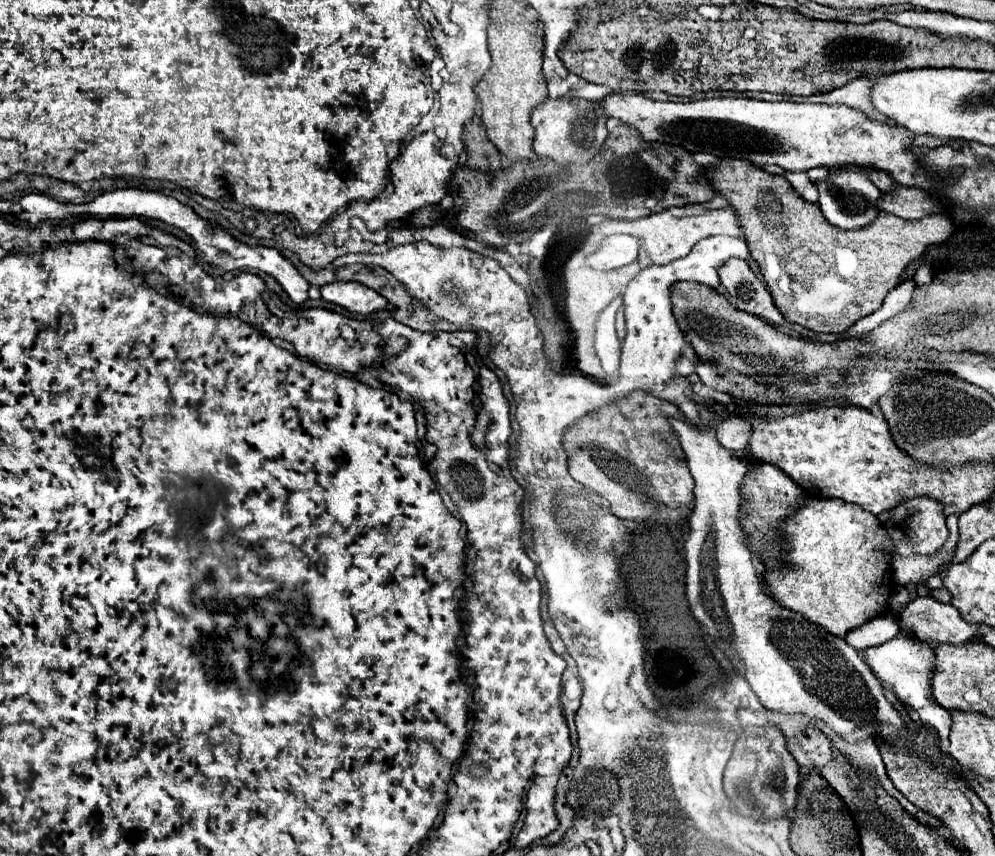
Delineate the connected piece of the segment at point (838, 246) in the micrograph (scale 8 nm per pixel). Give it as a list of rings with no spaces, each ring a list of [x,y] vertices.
[[[724,159],[718,165],[710,165],[706,173],[714,189],[740,213],[750,253],[758,261],[768,291],[780,313],[786,321],[802,325],[814,333],[844,333],[858,319],[878,311],[886,293],[898,285],[906,265],[918,259],[928,245],[944,243],[954,233],[954,225],[944,213],[928,215],[918,221],[906,221],[890,213],[880,213],[864,231],[840,231],[824,219],[816,203],[806,203],[798,197],[782,175],[768,175],[760,167],[740,159]]]

